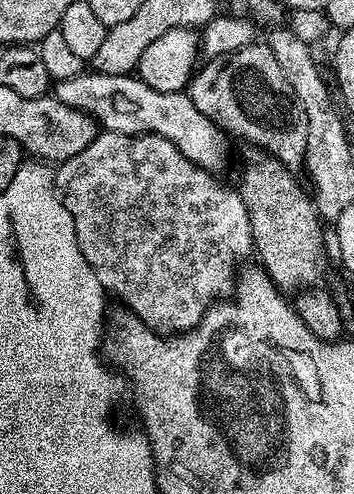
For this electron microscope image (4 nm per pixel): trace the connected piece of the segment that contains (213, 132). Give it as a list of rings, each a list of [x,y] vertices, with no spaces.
[[[87,70],[76,78],[56,81],[53,95],[63,105],[86,113],[106,131],[130,136],[160,136],[173,142],[189,162],[206,172],[219,174],[227,164],[228,137],[193,106],[186,91],[158,92],[131,74],[111,75]]]

